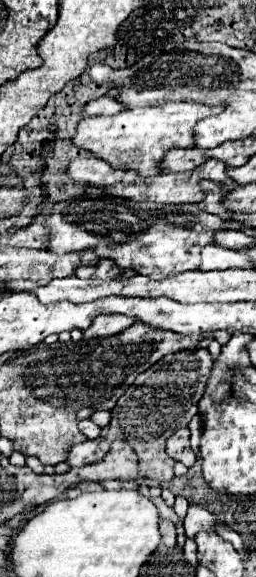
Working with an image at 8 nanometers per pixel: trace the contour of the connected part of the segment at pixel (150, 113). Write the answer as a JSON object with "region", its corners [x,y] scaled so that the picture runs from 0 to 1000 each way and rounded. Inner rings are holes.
{"region":[[[641,179],[609,185],[492,189],[430,203],[336,203],[305,213],[281,248],[352,262],[383,276],[422,279],[453,293],[516,293],[547,303],[617,303],[617,279],[672,255],[758,255],[750,224],[766,210],[859,196],[867,185],[789,179]]]}

